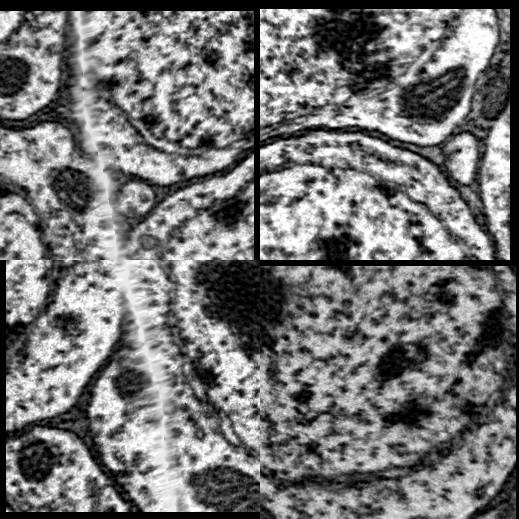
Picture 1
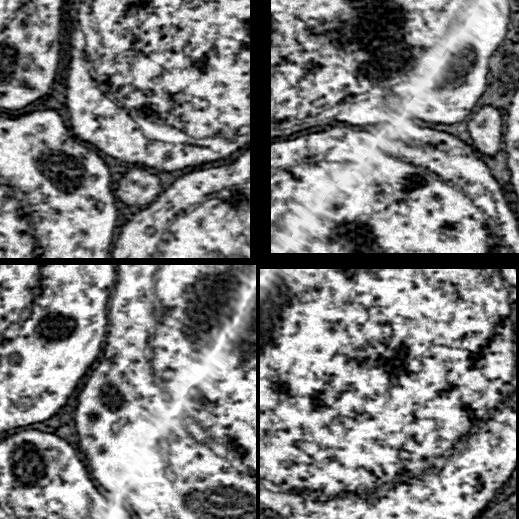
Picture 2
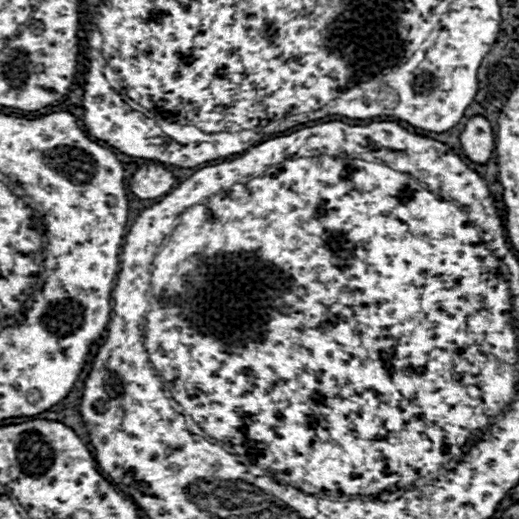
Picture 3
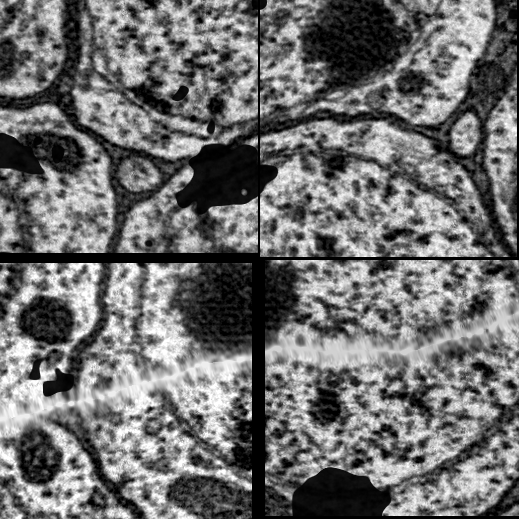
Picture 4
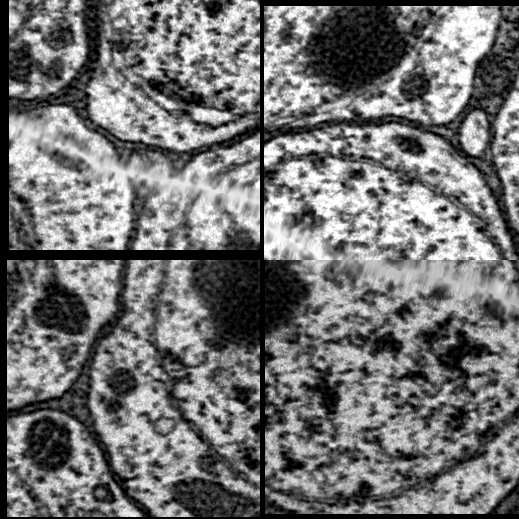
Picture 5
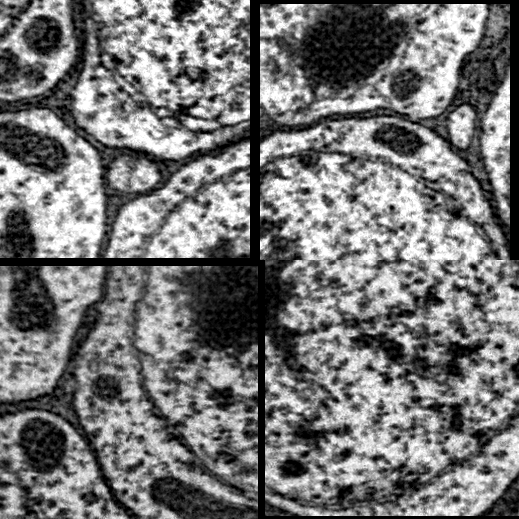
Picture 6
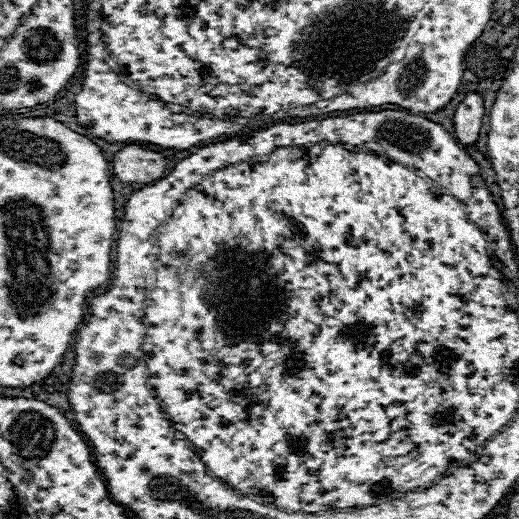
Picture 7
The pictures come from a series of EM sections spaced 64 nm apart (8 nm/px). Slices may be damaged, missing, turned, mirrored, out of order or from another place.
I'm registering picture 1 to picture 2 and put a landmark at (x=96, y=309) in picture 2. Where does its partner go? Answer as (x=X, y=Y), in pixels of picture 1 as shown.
(x=110, y=298)

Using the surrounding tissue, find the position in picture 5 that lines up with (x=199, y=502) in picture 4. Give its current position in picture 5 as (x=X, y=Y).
(x=209, y=506)

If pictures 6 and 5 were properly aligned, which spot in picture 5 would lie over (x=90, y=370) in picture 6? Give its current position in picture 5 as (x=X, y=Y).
(x=105, y=365)

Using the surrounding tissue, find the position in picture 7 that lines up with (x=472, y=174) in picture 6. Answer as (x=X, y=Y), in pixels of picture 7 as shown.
(x=478, y=179)

